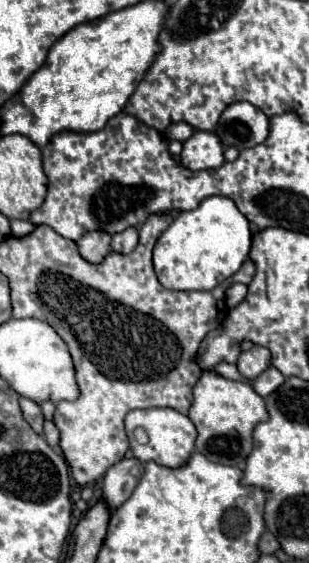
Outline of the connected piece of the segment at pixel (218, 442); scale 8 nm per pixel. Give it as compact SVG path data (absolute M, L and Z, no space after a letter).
M204 370L202 378L194 386L194 402L188 412L188 418L198 430L196 450L200 454L218 464L244 468L246 458L252 452L252 430L258 422L264 422L268 418L268 410L264 398L256 394L252 384L234 382L210 370Z

